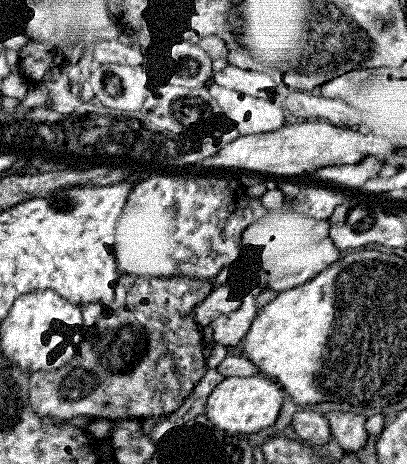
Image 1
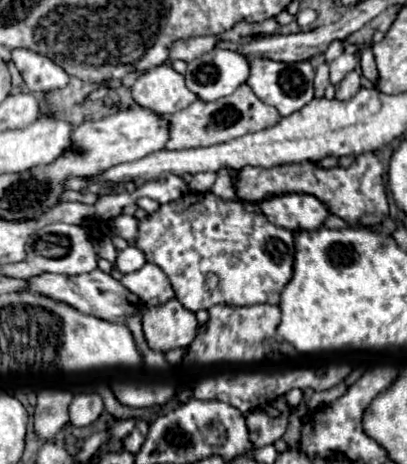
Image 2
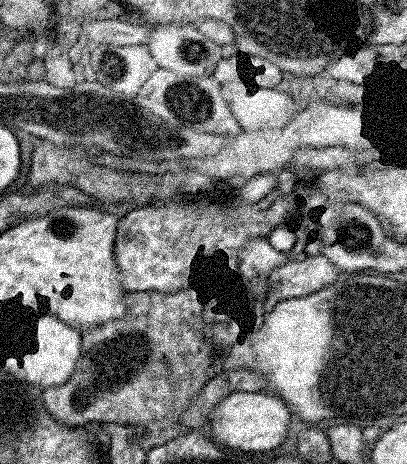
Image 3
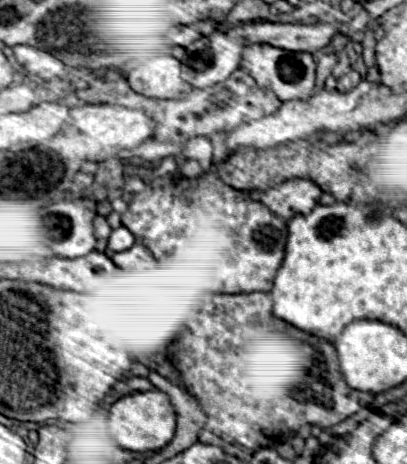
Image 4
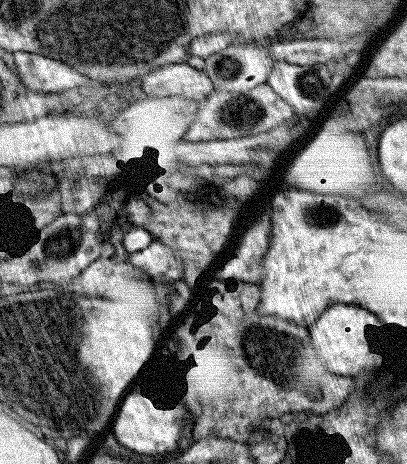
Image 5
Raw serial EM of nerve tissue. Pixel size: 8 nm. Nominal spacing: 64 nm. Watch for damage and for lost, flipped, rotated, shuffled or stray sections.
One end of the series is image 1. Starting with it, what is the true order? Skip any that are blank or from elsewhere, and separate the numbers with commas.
1, 3, 5, 2, 4

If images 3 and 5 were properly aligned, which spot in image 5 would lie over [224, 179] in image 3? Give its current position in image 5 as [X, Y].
[205, 184]

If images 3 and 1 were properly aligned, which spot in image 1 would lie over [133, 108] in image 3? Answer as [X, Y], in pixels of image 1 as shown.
[137, 123]

